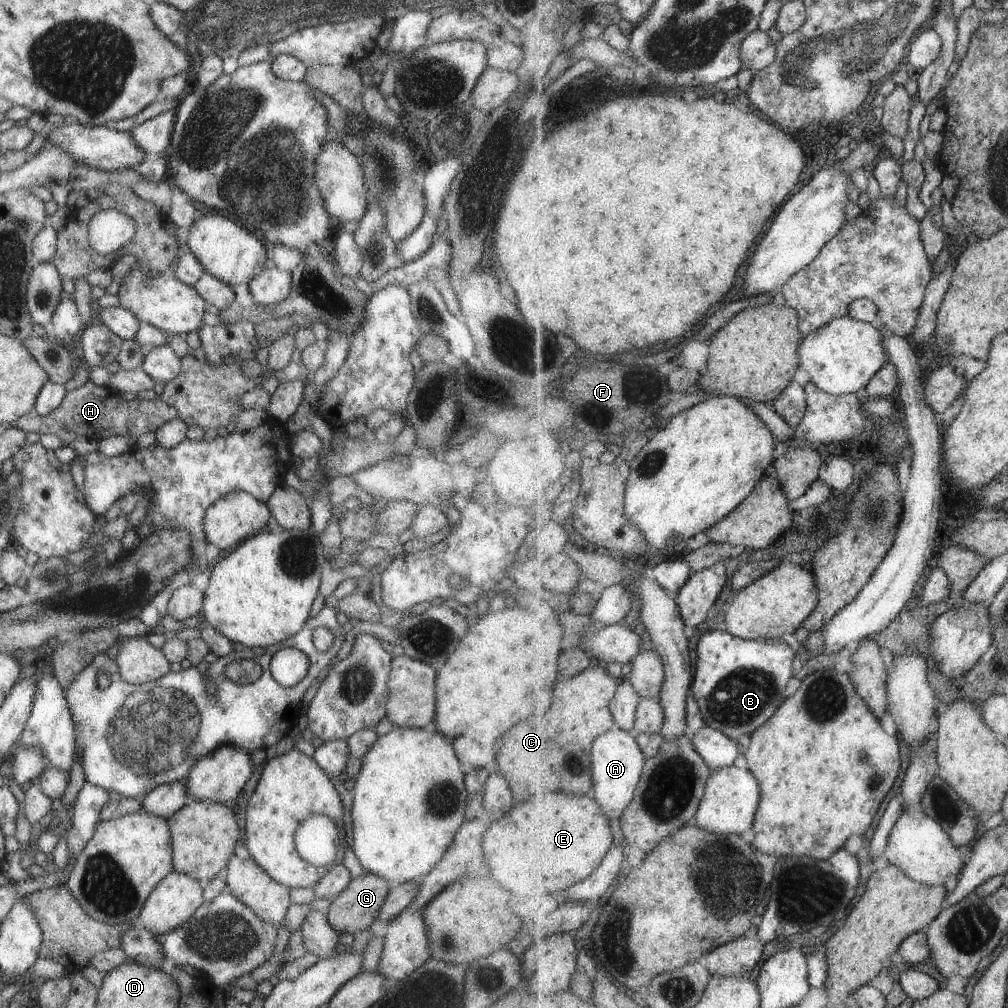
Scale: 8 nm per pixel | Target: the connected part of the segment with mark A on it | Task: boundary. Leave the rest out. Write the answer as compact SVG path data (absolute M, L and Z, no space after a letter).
M617 728L599 735L594 740L592 744L593 797L610 819L620 819L633 802L646 767L646 759L635 732Z

